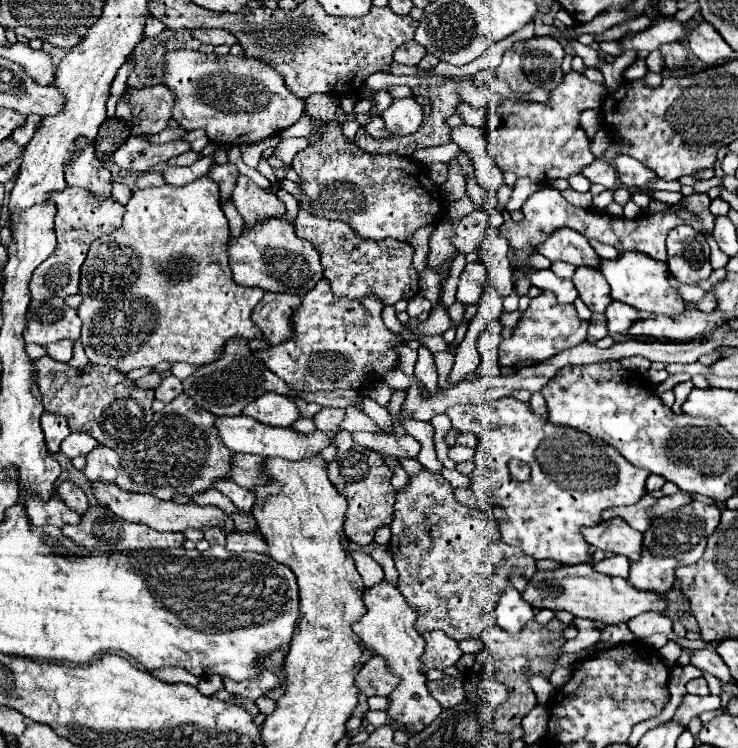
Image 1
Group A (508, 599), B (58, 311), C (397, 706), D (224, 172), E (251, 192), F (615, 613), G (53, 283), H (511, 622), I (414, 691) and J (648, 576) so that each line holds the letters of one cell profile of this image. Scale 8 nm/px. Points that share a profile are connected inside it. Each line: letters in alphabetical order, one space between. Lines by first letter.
A H
B
C I
D
E
F
G
J

